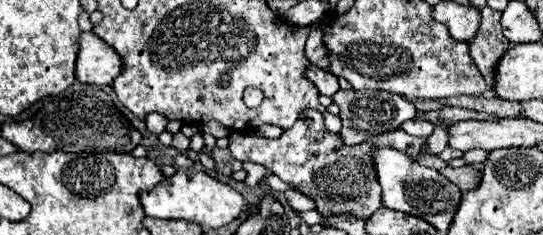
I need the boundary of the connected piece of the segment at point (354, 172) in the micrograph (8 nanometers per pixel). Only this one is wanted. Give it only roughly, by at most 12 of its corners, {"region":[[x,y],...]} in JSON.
{"region":[[317,110],[279,138],[231,132],[229,150],[263,164],[323,216],[369,218],[381,186],[369,150],[417,160],[401,128],[345,146]]}

